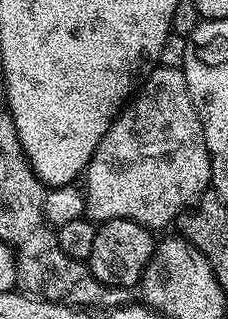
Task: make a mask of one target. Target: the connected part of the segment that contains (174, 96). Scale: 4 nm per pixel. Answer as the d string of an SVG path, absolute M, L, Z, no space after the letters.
M166 65L155 66L130 101L122 107L86 166L85 217L95 224L130 218L133 222L158 232L161 226L168 225L181 210L188 209L190 205L193 207L211 189L210 153L204 140L202 121L192 104L184 72L177 65Z

